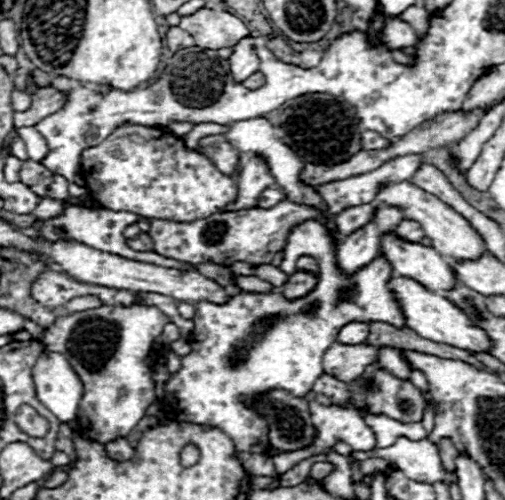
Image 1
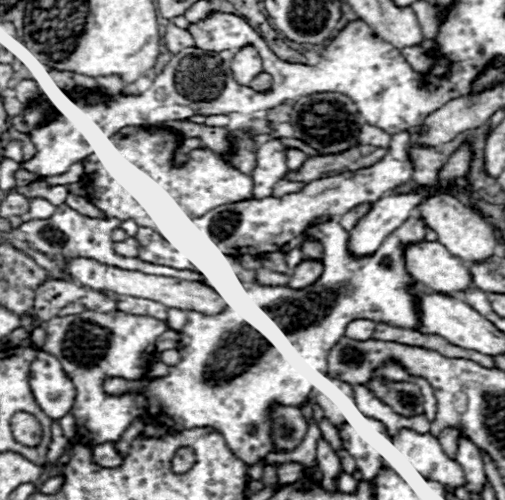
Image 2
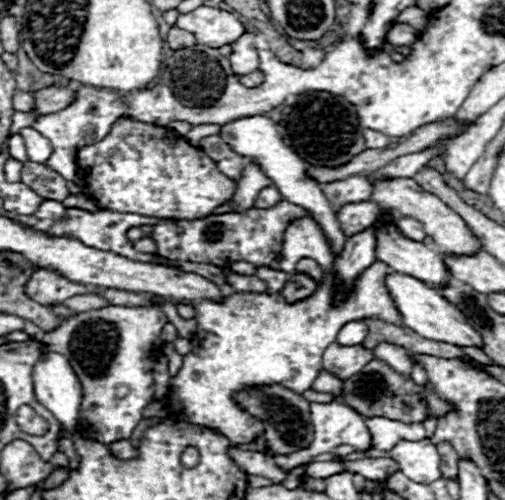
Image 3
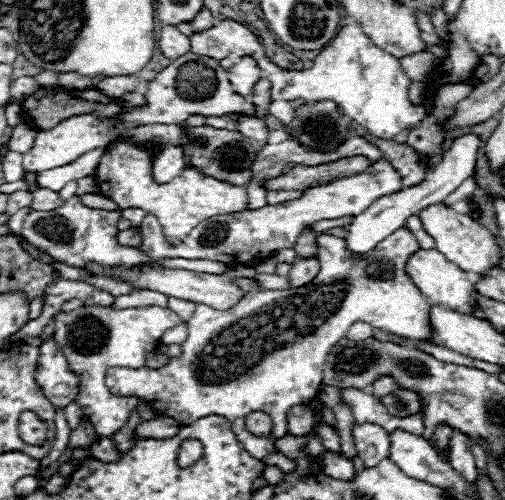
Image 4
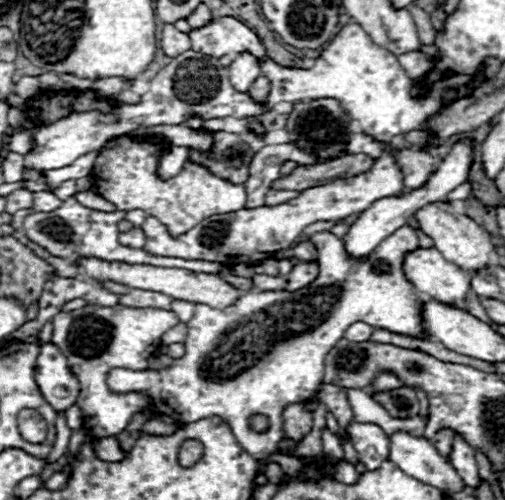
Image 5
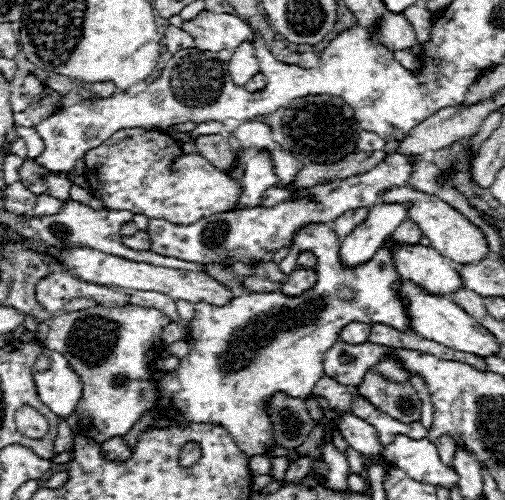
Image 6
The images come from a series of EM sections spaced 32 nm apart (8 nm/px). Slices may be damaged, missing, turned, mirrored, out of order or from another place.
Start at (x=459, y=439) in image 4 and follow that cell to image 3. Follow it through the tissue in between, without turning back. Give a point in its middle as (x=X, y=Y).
(x=474, y=489)

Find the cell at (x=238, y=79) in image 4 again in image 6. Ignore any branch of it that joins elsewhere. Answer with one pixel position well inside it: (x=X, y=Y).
(x=245, y=65)

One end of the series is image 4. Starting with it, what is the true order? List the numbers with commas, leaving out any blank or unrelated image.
4, 5, 2, 6, 1, 3

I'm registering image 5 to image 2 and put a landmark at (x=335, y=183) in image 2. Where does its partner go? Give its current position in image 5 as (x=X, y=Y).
(x=327, y=191)

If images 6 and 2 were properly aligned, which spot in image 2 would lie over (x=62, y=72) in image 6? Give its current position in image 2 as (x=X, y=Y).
(x=66, y=68)

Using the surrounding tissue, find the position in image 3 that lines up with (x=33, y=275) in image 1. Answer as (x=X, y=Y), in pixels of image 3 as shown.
(x=33, y=275)

